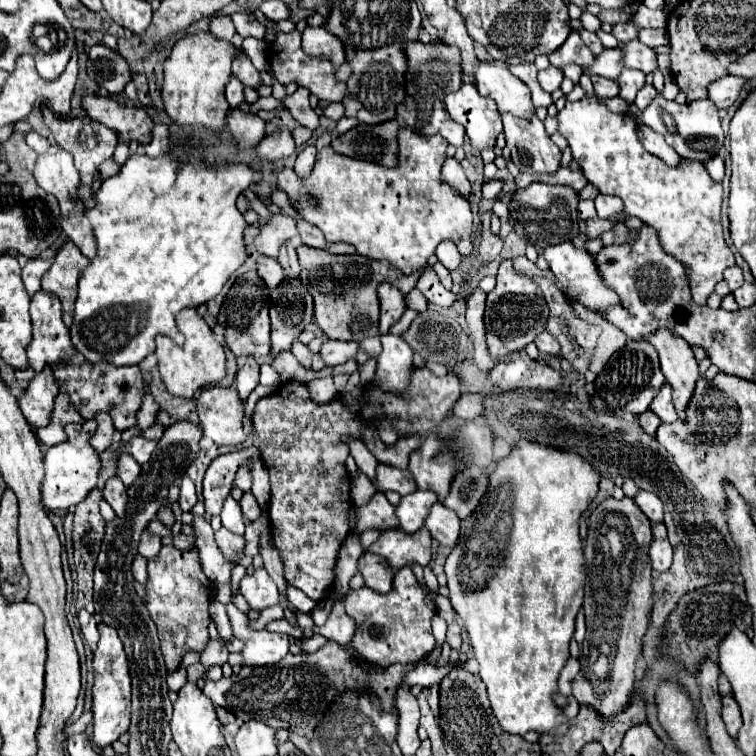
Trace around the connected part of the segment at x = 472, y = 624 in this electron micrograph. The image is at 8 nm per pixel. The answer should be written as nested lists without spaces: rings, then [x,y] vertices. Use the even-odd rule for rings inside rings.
[[[518,441],[512,447],[508,457],[502,457],[496,461],[496,465],[488,477],[488,495],[484,495],[478,509],[474,509],[474,513],[470,513],[470,517],[466,517],[462,521],[460,539],[446,559],[446,577],[448,577],[450,601],[452,601],[458,617],[464,621],[464,629],[470,637],[474,657],[480,663],[480,679],[484,681],[484,685],[488,689],[492,713],[506,733],[524,735],[530,729],[536,729],[540,733],[548,733],[550,729],[554,729],[562,723],[568,723],[568,719],[562,715],[562,709],[554,705],[552,695],[558,691],[558,685],[556,685],[558,675],[570,657],[568,643],[574,635],[574,619],[576,619],[576,613],[580,611],[582,599],[584,599],[584,573],[582,573],[584,545],[580,541],[580,517],[588,509],[592,499],[596,497],[598,483],[600,483],[598,469],[594,469],[590,465],[590,461],[584,461],[582,455],[562,453],[562,449],[550,449],[550,445],[534,445],[534,441]]]

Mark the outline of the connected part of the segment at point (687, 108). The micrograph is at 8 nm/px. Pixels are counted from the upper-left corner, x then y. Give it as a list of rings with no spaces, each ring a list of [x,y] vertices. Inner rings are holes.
[[[656,95],[654,101],[644,111],[632,109],[632,115],[636,123],[644,123],[656,133],[664,135],[666,143],[684,159],[696,159],[696,161],[706,163],[718,153],[718,149],[724,143],[722,125],[718,119],[718,107],[710,99],[700,99],[694,103],[678,105],[676,101],[668,101],[662,95]]]

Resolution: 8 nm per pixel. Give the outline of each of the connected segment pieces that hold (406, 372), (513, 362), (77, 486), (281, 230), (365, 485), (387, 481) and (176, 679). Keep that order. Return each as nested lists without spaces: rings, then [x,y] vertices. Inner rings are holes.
[[[392,333],[380,335],[380,339],[384,351],[378,357],[374,381],[380,389],[388,389],[390,393],[402,393],[410,381],[412,349],[402,337]]]
[[[518,351],[508,355],[504,361],[500,361],[492,371],[490,379],[498,385],[498,389],[558,389],[560,387],[560,373],[556,373],[552,367],[532,361],[526,351]]]
[[[84,421],[82,425],[68,425],[66,435],[68,439],[52,445],[44,457],[46,475],[42,481],[42,503],[46,509],[68,509],[78,505],[98,483],[98,473],[102,469],[100,457],[96,449],[90,445],[90,437],[94,435],[96,421]]]
[[[272,215],[268,223],[262,225],[262,231],[260,235],[254,239],[254,245],[256,249],[262,253],[262,255],[268,255],[268,257],[278,257],[280,245],[286,243],[286,239],[290,239],[296,231],[296,221],[290,219],[284,219],[282,215]]]
[[[358,473],[358,477],[352,481],[352,489],[350,489],[350,495],[352,495],[352,503],[356,507],[362,507],[366,505],[366,501],[370,501],[370,497],[376,493],[374,485],[368,481],[368,477],[364,473]]]
[[[380,463],[378,469],[376,469],[376,489],[386,493],[386,491],[396,491],[400,495],[408,495],[412,491],[416,491],[416,485],[414,485],[414,477],[410,477],[408,471],[402,471],[402,469],[396,469],[396,467],[390,467],[390,465],[384,465]]]
[[[180,665],[178,671],[172,671],[168,675],[168,687],[170,687],[170,691],[178,691],[184,683],[186,683],[186,667]]]

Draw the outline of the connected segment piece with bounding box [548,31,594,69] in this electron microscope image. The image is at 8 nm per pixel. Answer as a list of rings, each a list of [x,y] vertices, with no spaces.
[[[572,31],[570,37],[564,41],[564,45],[558,47],[554,53],[550,53],[548,59],[558,69],[566,67],[568,63],[576,63],[582,69],[588,69],[592,65],[592,61],[594,61],[594,55],[590,53],[590,49],[586,49],[580,35],[576,31]]]

